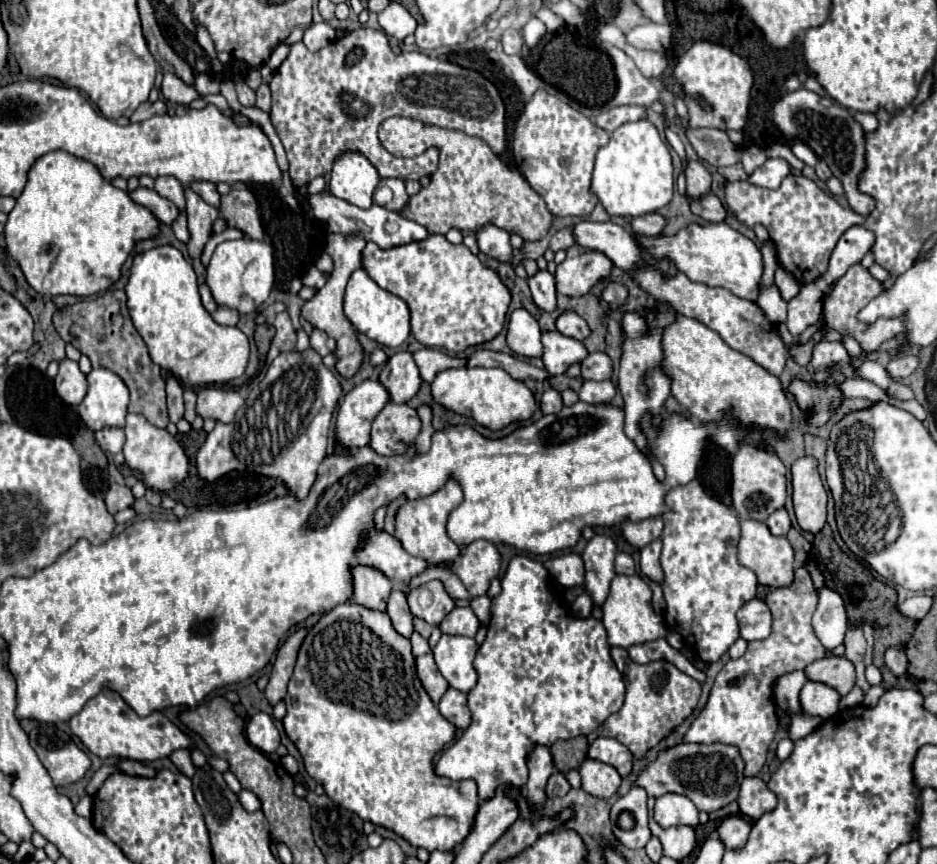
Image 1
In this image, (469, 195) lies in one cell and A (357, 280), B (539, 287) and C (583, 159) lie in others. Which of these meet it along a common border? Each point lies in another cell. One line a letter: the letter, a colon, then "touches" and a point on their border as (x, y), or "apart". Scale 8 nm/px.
A: apart
B: apart
C: touches (535, 190)

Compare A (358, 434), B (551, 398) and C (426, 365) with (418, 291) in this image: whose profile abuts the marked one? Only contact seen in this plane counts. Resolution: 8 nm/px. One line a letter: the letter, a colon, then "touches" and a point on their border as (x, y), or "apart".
A: apart
B: apart
C: touches (443, 350)

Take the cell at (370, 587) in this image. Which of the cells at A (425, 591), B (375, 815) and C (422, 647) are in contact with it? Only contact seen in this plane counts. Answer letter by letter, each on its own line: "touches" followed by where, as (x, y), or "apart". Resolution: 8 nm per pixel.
A: apart
B: touches (367, 607)
C: apart

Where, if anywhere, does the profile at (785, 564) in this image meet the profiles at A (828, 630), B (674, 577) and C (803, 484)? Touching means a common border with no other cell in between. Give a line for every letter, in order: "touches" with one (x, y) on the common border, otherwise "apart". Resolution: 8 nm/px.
A: apart
B: touches (738, 558)
C: apart

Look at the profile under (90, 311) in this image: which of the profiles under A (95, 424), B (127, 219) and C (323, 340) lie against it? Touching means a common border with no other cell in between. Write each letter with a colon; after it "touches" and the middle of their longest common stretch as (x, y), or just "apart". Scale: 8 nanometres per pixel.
A: touches (121, 380)
B: touches (96, 294)
C: apart

